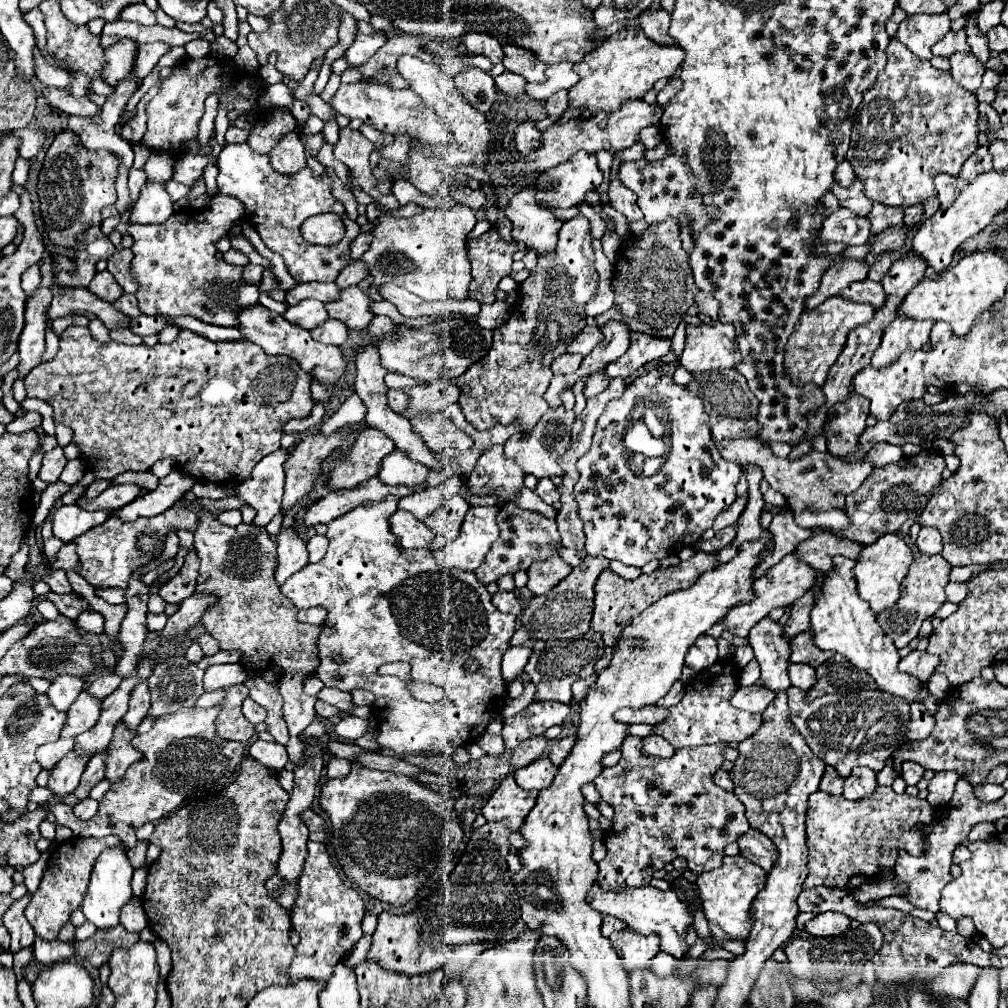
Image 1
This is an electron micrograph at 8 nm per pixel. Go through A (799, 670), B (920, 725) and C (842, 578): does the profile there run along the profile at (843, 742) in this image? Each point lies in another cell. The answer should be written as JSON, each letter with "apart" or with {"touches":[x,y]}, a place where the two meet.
{"A":{"touches":[799,688]},"B":{"touches":[906,722]},"C":{"touches":[892,695]}}

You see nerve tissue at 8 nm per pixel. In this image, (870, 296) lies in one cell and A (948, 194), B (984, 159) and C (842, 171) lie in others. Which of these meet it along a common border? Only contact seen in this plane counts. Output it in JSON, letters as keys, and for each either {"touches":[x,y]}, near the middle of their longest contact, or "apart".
{"A":"apart","B":"apart","C":"apart"}

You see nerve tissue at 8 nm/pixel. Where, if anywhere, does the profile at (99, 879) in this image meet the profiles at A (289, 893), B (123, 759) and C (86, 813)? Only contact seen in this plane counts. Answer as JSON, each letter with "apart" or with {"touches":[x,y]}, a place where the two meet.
{"A":"apart","B":"apart","C":"apart"}

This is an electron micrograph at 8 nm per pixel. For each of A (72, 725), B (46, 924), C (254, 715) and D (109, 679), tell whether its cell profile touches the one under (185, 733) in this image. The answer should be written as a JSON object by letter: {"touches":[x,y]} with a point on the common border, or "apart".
{"A":"apart","B":{"touches":[102,836]},"C":"apart","D":"apart"}

